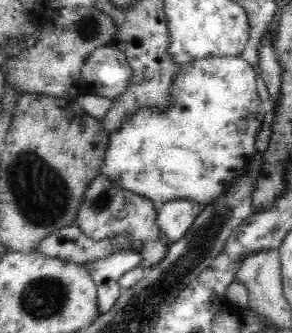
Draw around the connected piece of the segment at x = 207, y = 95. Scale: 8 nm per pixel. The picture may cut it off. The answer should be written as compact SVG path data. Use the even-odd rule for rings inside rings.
M241 56L241 57L205 57L186 62L180 66L178 73L174 76L174 81L171 81L170 91L168 92L168 102L170 105L166 109L159 107L143 107L137 109L134 113L127 113L123 126L119 130L115 130L111 136L108 136L108 148L104 158L104 166L100 170L100 174L111 180L111 183L121 187L123 191L129 191L141 197L153 201L155 206L159 206L164 202L169 202L173 199L191 199L195 203L199 203L202 207L207 206L215 198L219 198L221 194L227 194L227 190L231 188L231 184L235 182L236 176L251 164L251 160L255 158L255 140L259 136L259 130L263 126L265 120L266 108L259 99L257 87L255 85L256 70Z

